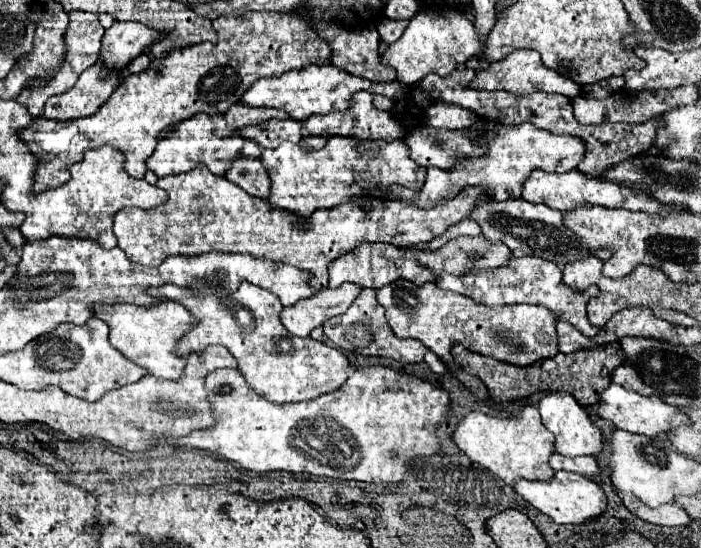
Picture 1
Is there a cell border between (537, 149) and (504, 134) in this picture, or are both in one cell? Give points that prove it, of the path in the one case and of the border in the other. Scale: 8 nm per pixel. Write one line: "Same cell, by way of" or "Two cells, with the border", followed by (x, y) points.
Same cell, by way of (521, 145)

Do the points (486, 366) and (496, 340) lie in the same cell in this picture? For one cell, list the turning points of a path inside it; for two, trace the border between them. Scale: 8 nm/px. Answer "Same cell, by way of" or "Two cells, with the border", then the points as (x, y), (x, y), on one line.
Two cells, with the border (452, 347), (453, 345), (461, 344), (469, 349), (469, 351), (482, 353), (499, 361), (518, 366), (529, 366)

